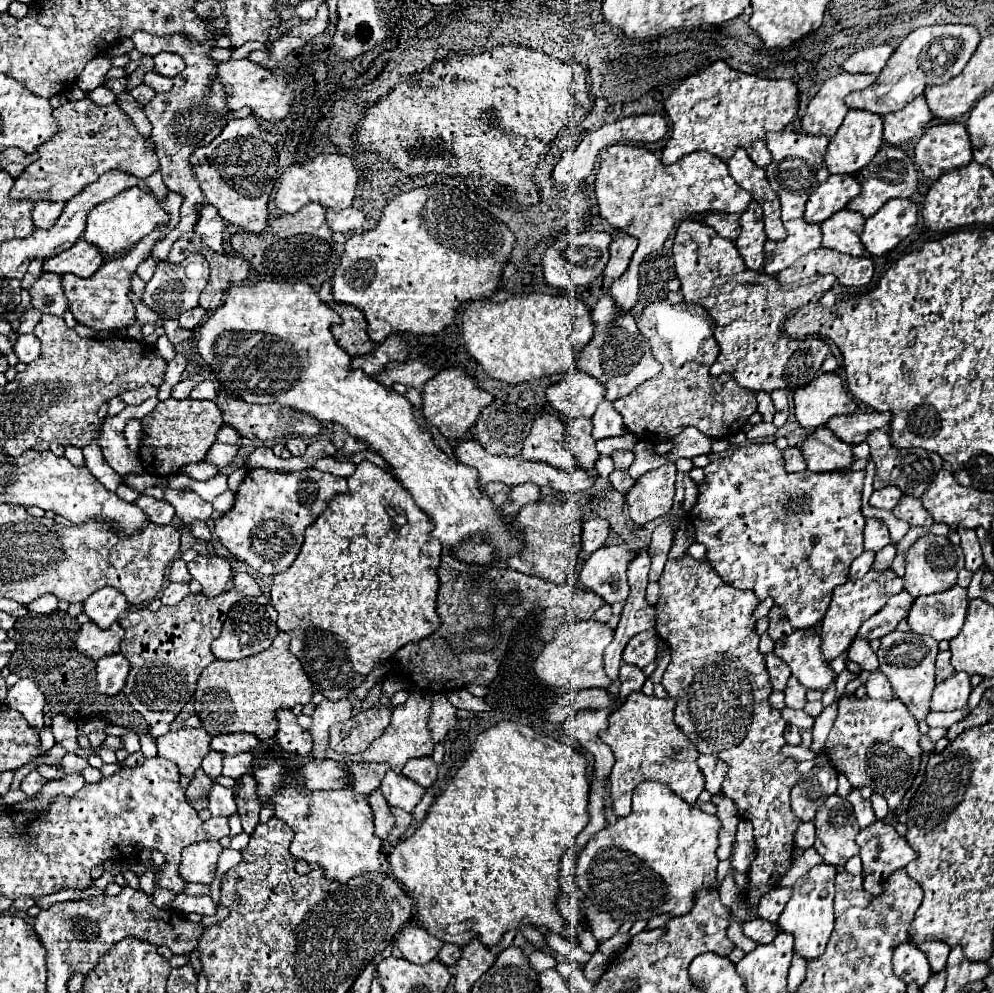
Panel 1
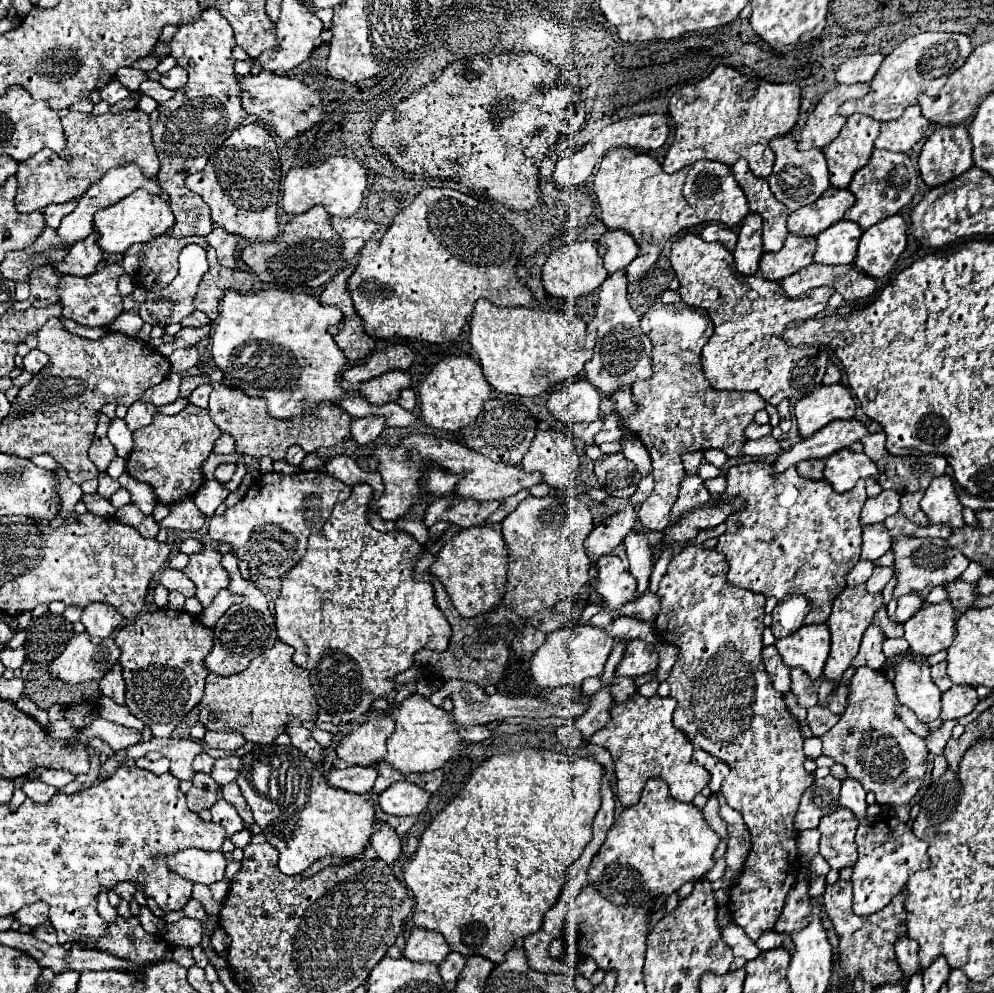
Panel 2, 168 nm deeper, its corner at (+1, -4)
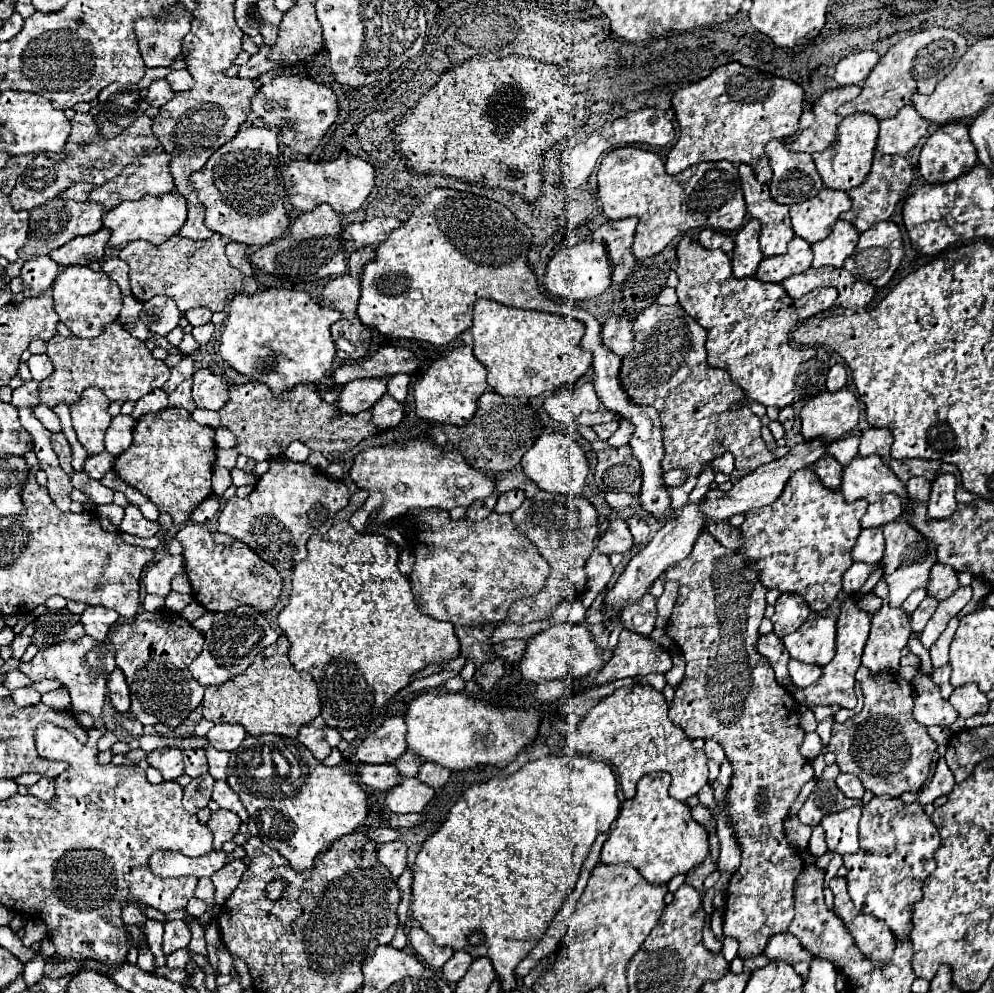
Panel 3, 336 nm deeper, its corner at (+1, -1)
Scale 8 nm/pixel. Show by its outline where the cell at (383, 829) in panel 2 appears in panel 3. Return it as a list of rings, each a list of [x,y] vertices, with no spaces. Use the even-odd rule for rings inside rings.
[[[403,842],[381,844],[377,856],[379,856],[379,860],[389,868],[391,880],[397,882],[399,876],[401,876],[401,874],[405,872],[405,868],[407,868],[407,846],[405,846]]]

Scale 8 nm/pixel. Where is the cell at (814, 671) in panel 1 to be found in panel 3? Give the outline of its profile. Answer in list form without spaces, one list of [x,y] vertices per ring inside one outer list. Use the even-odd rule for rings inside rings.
[[[809,616],[799,630],[787,634],[783,644],[791,658],[825,666],[835,656],[835,618]]]

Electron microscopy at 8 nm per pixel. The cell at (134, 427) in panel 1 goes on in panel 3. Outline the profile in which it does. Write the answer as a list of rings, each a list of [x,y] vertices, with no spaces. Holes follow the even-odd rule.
[[[157,388],[157,390],[151,390],[149,394],[145,394],[143,398],[137,400],[135,410],[133,410],[131,416],[137,420],[137,418],[141,418],[147,412],[159,412],[159,410],[163,410],[167,406],[169,406],[167,404],[167,392],[161,390],[161,388]]]

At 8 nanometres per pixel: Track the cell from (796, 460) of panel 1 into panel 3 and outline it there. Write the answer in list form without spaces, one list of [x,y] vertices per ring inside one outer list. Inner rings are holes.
[[[823,456],[819,458],[819,462],[815,462],[811,466],[815,470],[815,474],[821,478],[821,482],[831,488],[831,490],[839,490],[841,486],[841,476],[843,476],[843,466],[833,458],[833,456]]]

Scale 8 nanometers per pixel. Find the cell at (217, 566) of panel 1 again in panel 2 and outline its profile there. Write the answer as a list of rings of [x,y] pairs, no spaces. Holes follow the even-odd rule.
[[[203,547],[201,553],[189,555],[189,565],[183,571],[197,587],[197,599],[209,607],[213,597],[229,585],[229,573],[221,567],[221,553],[213,547]]]

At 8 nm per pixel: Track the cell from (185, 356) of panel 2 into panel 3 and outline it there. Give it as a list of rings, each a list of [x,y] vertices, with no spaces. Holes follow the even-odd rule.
[[[209,322],[209,324],[205,324],[205,326],[199,326],[199,328],[193,328],[193,338],[199,342],[199,344],[207,344],[209,340],[211,340],[211,334],[213,334],[213,328],[215,328],[215,324],[213,322]]]

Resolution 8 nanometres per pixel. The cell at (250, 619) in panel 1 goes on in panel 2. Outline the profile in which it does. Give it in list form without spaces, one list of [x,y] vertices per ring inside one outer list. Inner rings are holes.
[[[239,573],[231,577],[229,589],[233,593],[243,593],[243,601],[237,605],[231,605],[217,621],[215,625],[215,641],[213,649],[205,659],[205,667],[217,675],[233,675],[243,671],[255,657],[259,657],[265,649],[273,647],[277,641],[277,629],[275,629],[275,617],[269,611],[269,603],[265,595],[251,583],[247,583]]]

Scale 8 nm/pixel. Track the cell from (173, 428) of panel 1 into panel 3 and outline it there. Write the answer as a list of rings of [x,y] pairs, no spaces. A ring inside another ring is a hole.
[[[165,408],[155,414],[145,414],[137,420],[133,428],[133,442],[131,446],[115,458],[115,474],[127,482],[129,486],[137,488],[143,496],[147,496],[159,512],[169,512],[173,516],[173,522],[185,524],[191,516],[191,512],[213,494],[211,490],[211,472],[215,464],[215,430],[209,426],[197,424],[191,414],[183,408]]]

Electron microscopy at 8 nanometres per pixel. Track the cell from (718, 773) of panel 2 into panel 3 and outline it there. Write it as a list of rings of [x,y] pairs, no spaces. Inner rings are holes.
[[[693,740],[693,746],[701,748],[707,754],[707,758],[713,758],[715,762],[723,762],[723,758],[725,758],[723,748],[715,740]]]

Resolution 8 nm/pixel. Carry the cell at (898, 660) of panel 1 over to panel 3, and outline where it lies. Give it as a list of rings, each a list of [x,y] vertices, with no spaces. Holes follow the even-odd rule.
[[[917,674],[911,680],[911,684],[913,684],[913,698],[915,698],[913,716],[919,724],[949,728],[959,718],[959,712],[947,700],[941,698],[939,688],[933,684],[929,676]]]

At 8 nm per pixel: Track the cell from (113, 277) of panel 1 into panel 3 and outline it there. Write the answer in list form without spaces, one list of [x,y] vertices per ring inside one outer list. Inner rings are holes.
[[[87,266],[65,268],[53,282],[53,298],[55,298],[55,312],[59,314],[59,320],[67,324],[67,328],[79,338],[99,336],[107,324],[117,320],[121,312],[119,286],[105,272],[101,270],[95,272]]]

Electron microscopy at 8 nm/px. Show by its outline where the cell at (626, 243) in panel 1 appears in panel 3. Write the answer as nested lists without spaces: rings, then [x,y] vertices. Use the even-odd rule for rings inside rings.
[[[623,218],[623,220],[609,220],[603,226],[599,226],[593,232],[593,240],[601,240],[607,246],[609,258],[613,264],[617,264],[625,250],[631,248],[635,240],[635,228],[639,224],[639,218]]]

